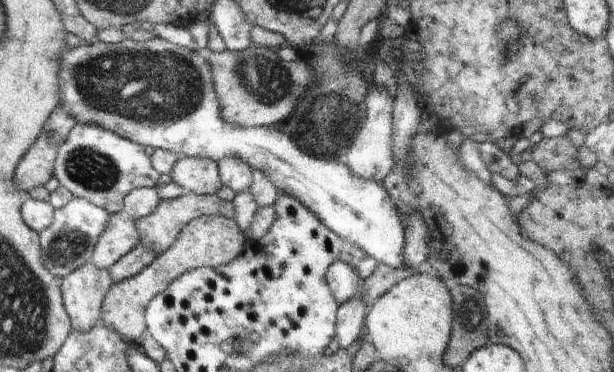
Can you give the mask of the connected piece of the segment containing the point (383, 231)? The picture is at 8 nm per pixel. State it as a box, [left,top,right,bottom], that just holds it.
[58,37,406,269]

